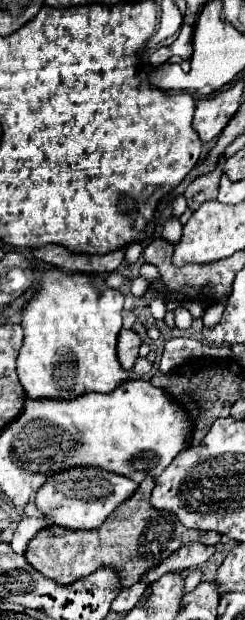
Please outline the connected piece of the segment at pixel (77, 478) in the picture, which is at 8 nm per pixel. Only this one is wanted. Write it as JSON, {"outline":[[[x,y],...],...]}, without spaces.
{"outline":[[[72,466],[62,470],[60,474],[54,474],[52,478],[42,484],[42,488],[36,492],[36,508],[54,520],[56,526],[64,526],[70,530],[94,530],[98,528],[106,516],[122,504],[126,498],[130,498],[136,490],[136,482],[132,482],[126,476],[88,468],[88,466]]]}

